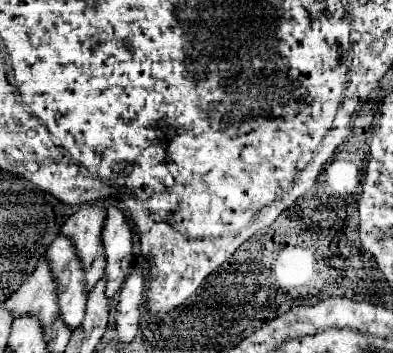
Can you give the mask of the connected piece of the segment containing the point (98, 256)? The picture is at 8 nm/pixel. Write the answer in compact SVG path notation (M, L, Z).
M89 205L73 213L61 227L61 233L73 239L77 253L81 255L81 263L85 267L85 283L89 289L97 283L97 279L103 277L105 271L107 257L105 247L101 243L105 219L107 211L103 207Z

